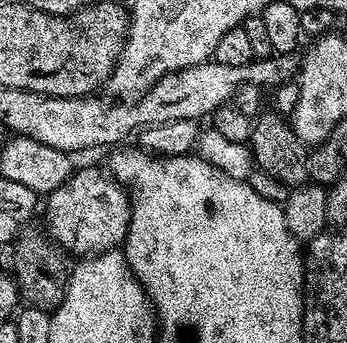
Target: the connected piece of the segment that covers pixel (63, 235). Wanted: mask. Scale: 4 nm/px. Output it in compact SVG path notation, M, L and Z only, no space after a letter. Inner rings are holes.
M93 166L74 169L66 182L49 192L44 199L44 229L66 255L102 254L118 249L125 241L129 231L129 191L114 182L104 169L101 170Z

